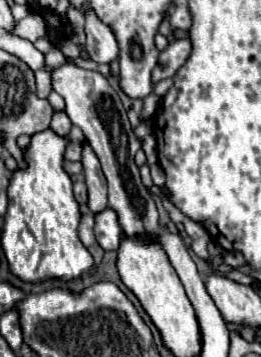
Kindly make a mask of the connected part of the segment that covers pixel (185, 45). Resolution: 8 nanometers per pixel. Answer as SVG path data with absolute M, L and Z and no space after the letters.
M179 39L171 41L165 51L159 55L159 63L153 69L153 83L159 83L165 77L173 77L177 69L187 61L191 55L191 41L189 39Z

